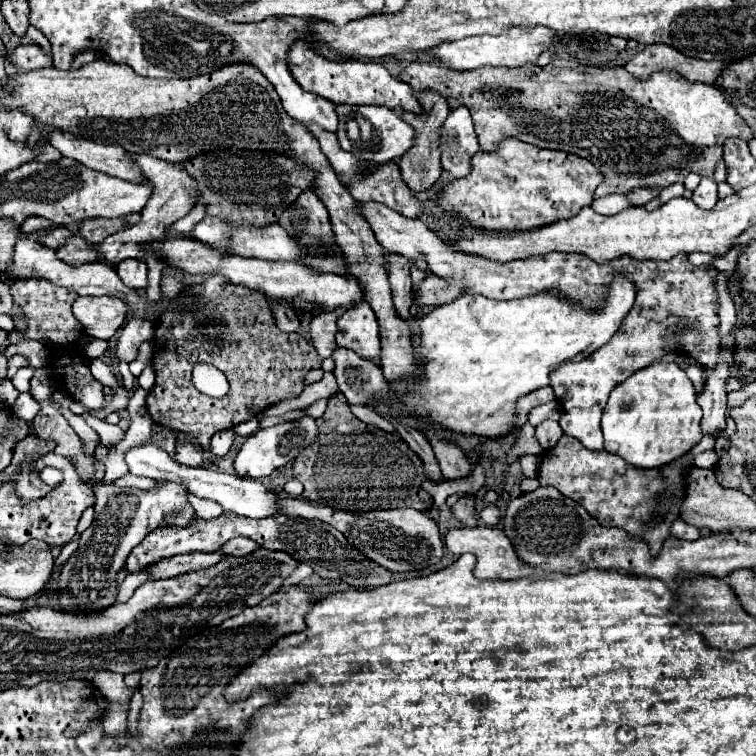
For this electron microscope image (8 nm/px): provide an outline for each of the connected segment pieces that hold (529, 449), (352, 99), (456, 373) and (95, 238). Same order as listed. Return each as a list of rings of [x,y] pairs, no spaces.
[[[526,422],[520,430],[520,438],[518,438],[518,444],[516,448],[512,448],[512,454],[510,454],[510,464],[514,462],[514,456],[524,456],[524,454],[542,454],[542,448],[540,444],[536,442],[536,436],[534,436],[534,426],[530,422]]]
[[[298,40],[294,44],[294,48],[290,50],[288,62],[290,62],[290,72],[294,74],[294,80],[304,90],[320,94],[322,98],[328,98],[336,104],[376,104],[376,106],[386,106],[390,110],[402,108],[414,114],[422,112],[414,96],[414,90],[410,90],[406,82],[392,78],[390,72],[378,62],[362,62],[362,60],[336,62],[318,54],[314,48],[310,48],[308,40]]]
[[[614,278],[606,306],[600,312],[580,310],[556,294],[536,294],[510,302],[484,298],[478,294],[464,294],[458,300],[438,306],[420,320],[420,352],[424,374],[412,384],[404,396],[404,410],[400,416],[422,418],[426,424],[438,424],[454,434],[484,436],[490,440],[518,434],[516,426],[516,402],[518,398],[548,386],[548,374],[564,362],[578,362],[604,346],[624,316],[634,304],[634,284],[626,278]]]
[[[128,214],[116,220],[102,220],[102,218],[92,218],[92,220],[84,220],[80,224],[80,234],[86,238],[86,242],[90,242],[92,246],[98,246],[98,242],[104,242],[104,238],[108,238],[110,234],[116,234],[120,230],[124,230],[126,226],[132,226],[140,220],[140,214]]]

